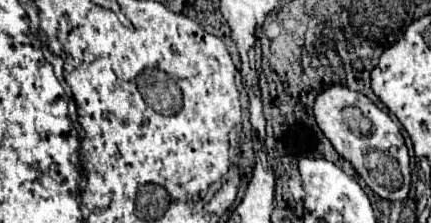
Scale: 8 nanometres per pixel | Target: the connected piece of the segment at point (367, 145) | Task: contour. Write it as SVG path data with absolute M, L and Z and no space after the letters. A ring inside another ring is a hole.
M331 84L325 90L321 90L315 98L313 104L313 114L317 126L323 130L323 134L329 138L337 154L341 154L345 160L353 164L357 174L367 182L367 186L379 194L385 200L391 202L401 202L409 194L411 186L411 168L409 168L409 152L405 146L405 140L399 132L399 126L389 118L387 112L377 108L365 94L349 90L341 84ZM347 106L361 108L361 114L367 116L373 124L373 134L371 136L355 136L349 128L349 124L343 118L343 110Z

